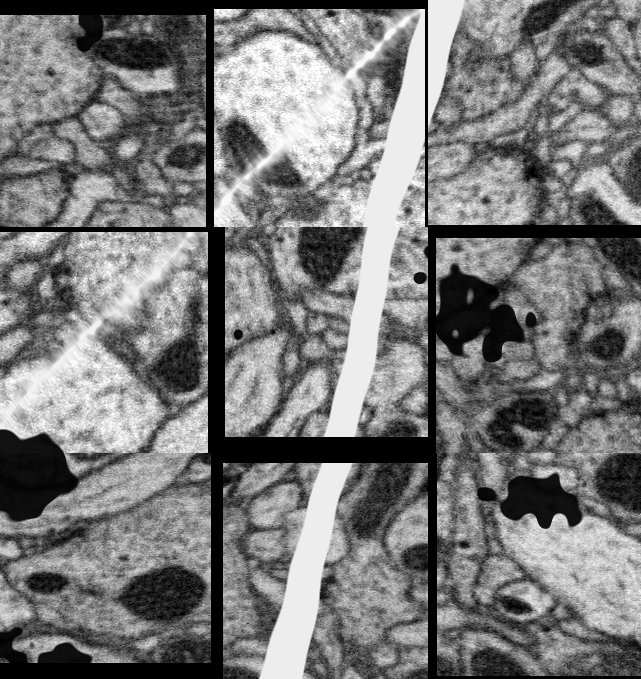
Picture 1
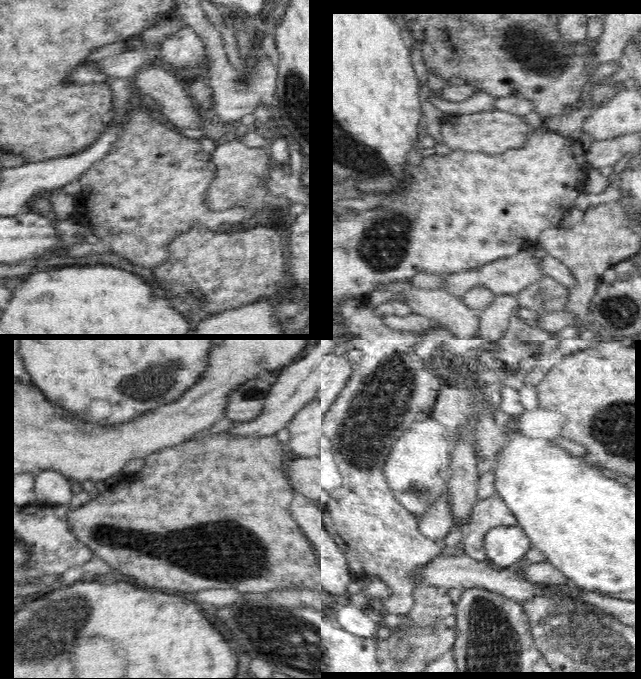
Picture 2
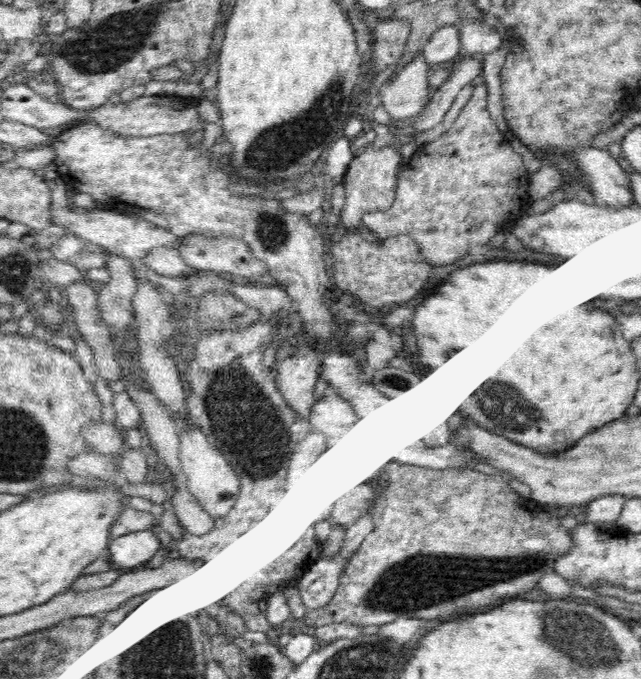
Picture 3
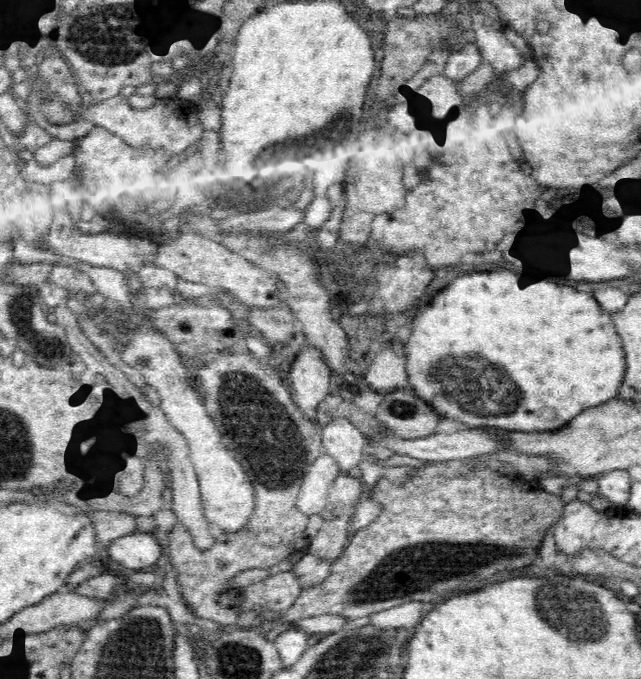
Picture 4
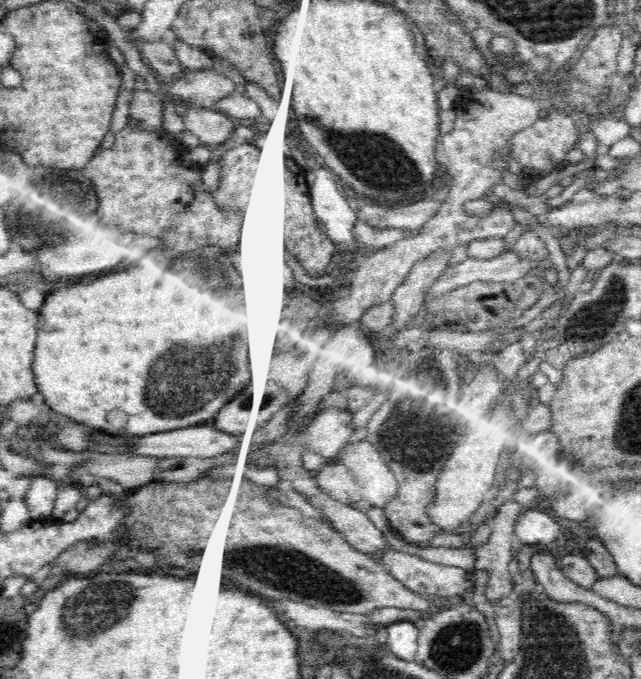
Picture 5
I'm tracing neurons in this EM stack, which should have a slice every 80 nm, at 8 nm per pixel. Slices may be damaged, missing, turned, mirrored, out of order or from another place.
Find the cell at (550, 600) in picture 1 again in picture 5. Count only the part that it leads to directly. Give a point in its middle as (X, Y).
(535, 528)

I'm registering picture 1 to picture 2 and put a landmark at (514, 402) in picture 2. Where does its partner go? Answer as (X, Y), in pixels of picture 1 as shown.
(519, 459)

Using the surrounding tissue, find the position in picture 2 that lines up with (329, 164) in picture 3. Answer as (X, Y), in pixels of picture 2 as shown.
(293, 165)

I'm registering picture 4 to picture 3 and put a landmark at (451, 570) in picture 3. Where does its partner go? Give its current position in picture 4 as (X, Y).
(455, 555)

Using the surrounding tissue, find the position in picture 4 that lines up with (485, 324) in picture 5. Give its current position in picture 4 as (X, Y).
(167, 345)

